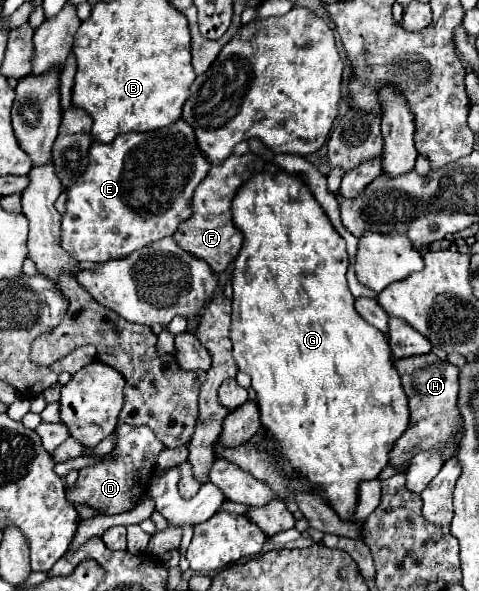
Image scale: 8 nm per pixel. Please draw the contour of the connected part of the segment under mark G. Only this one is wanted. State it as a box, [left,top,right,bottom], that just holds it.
[231,172,409,520]

